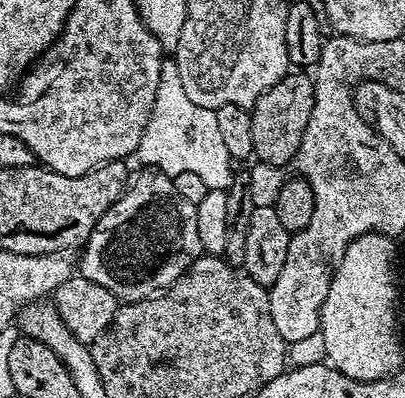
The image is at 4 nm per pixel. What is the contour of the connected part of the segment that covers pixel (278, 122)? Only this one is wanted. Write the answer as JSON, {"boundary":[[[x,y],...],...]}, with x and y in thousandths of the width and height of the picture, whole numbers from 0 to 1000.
{"boundary":[[[709,183],[672,224],[662,224],[615,271],[622,294],[625,397],[640,410],[704,422],[736,397],[736,377],[751,354],[751,324],[760,324],[760,294],[770,294],[775,204],[756,183]]]}

